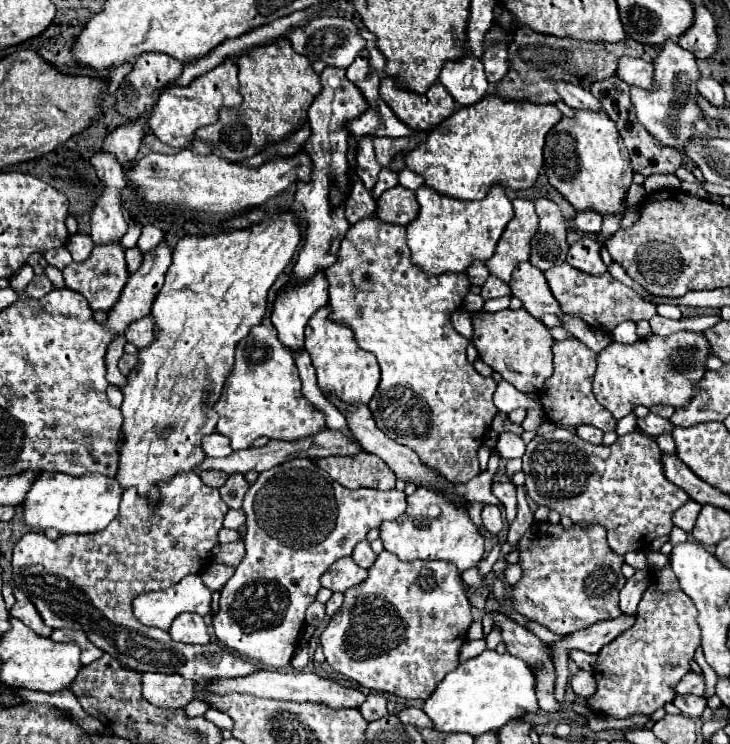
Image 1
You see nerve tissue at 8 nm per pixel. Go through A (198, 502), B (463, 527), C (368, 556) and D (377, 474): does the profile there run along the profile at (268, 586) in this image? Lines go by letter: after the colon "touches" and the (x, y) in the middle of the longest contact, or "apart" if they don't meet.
A: touches (240, 656)
B: touches (398, 516)
C: touches (355, 545)
D: touches (346, 486)

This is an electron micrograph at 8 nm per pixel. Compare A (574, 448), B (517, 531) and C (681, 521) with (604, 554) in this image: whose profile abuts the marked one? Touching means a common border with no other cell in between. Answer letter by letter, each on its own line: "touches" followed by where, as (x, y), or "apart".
A: touches (606, 536)
B: touches (525, 532)
C: apart

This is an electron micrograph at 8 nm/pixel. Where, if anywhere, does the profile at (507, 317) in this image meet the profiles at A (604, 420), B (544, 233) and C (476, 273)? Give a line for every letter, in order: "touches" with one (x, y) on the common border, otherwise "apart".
A: touches (553, 368)
B: apart
C: apart

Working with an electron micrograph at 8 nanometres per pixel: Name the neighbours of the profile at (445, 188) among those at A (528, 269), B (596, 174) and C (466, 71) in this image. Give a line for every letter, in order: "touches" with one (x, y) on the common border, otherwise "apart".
A: apart
B: touches (544, 142)
C: touches (474, 103)

